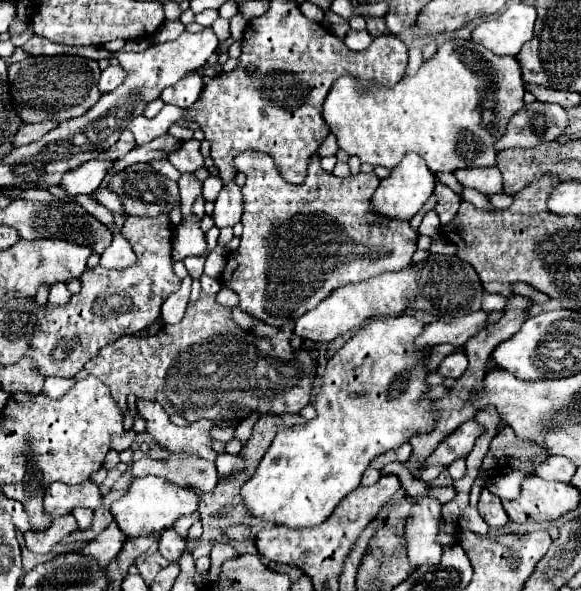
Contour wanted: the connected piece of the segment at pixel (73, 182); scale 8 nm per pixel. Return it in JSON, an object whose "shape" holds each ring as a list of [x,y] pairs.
{"shape":[[[103,158],[89,160],[85,164],[81,164],[79,168],[65,172],[65,176],[59,182],[59,188],[63,188],[69,196],[91,194],[97,190],[97,186],[101,184],[103,176],[109,172],[111,166],[113,166],[113,162],[107,162]]]}

